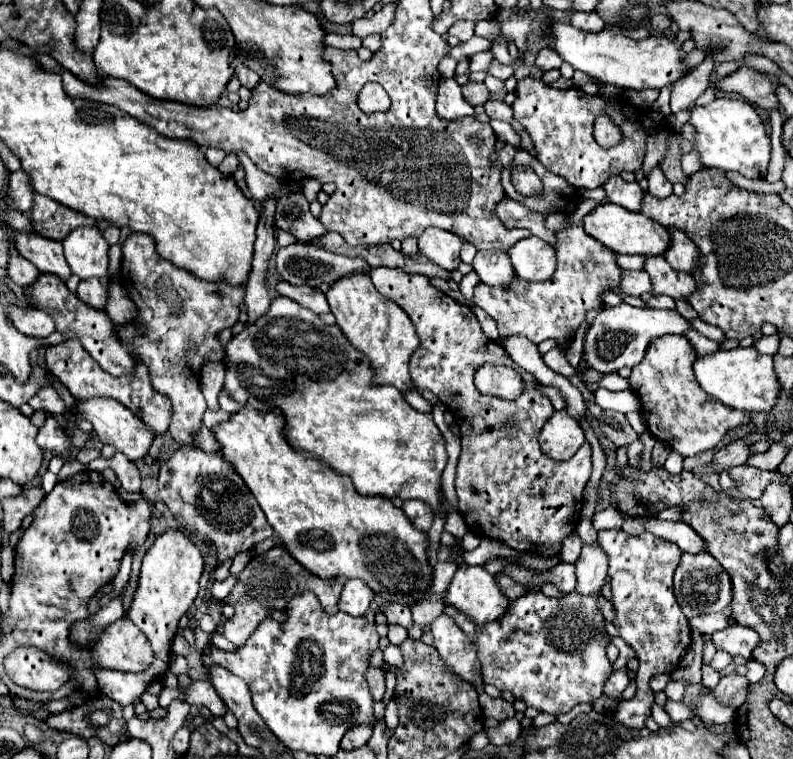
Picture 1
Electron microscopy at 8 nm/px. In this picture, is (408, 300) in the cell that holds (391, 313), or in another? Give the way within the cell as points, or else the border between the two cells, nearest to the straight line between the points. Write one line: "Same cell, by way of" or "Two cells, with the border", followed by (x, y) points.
Two cells, with the border (371, 279), (379, 294), (395, 302), (399, 308), (402, 308), (409, 315), (419, 335), (420, 342)

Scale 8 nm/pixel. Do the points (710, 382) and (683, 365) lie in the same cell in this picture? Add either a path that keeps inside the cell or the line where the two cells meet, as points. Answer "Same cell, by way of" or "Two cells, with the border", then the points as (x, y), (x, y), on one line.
Two cells, with the border (698, 357), (695, 360), (693, 370), (695, 371), (699, 386), (709, 396), (712, 396), (712, 399), (717, 399), (729, 408), (739, 410)

